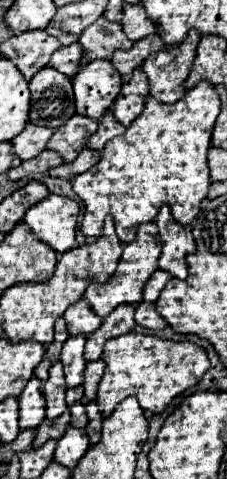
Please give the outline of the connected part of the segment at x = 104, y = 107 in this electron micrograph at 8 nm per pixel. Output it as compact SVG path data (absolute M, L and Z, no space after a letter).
M105 60L83 66L71 82L75 88L77 114L93 118L97 122L107 110L113 108L123 86L121 74L117 74L111 62Z

